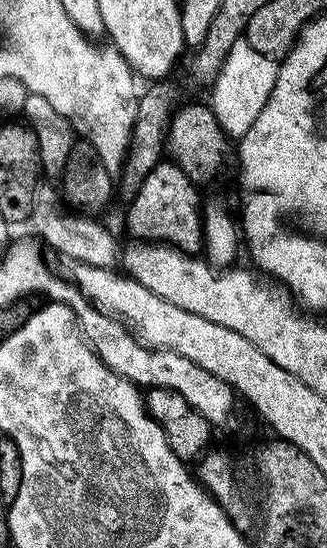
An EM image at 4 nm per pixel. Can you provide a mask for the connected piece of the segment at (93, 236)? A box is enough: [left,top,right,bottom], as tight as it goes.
[28,182,119,269]

